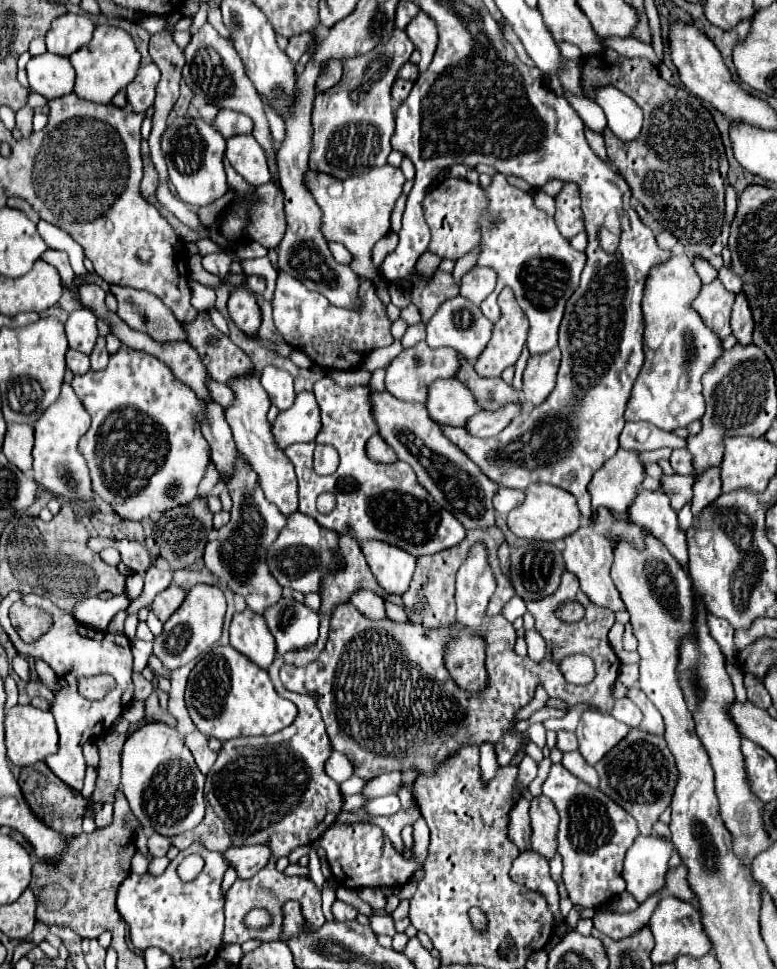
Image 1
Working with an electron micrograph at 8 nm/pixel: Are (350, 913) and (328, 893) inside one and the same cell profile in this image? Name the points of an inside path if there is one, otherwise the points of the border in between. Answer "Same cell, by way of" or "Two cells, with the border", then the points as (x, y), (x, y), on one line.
Two cells, with the border (336, 922), (336, 919), (332, 913), (332, 907), (333, 903), (335, 903), (335, 900), (337, 899)

